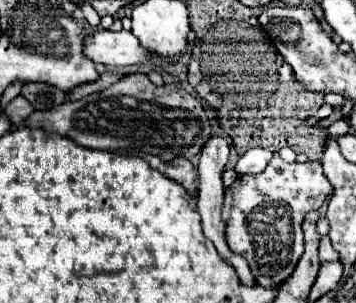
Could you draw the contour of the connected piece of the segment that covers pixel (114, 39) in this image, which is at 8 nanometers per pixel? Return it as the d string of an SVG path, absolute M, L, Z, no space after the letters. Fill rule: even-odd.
M94 31L92 35L86 35L84 41L86 57L90 57L94 63L104 63L110 67L126 67L136 65L150 57L146 49L138 43L138 39L130 31Z

